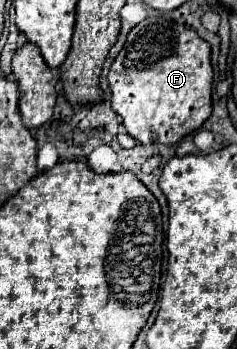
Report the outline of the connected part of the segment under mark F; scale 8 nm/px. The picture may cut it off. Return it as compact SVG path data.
M144 19L130 29L126 43L114 59L110 73L110 103L112 109L122 117L122 125L130 137L138 143L162 143L176 145L182 137L200 129L212 113L212 63L210 45L190 27L166 19Z

